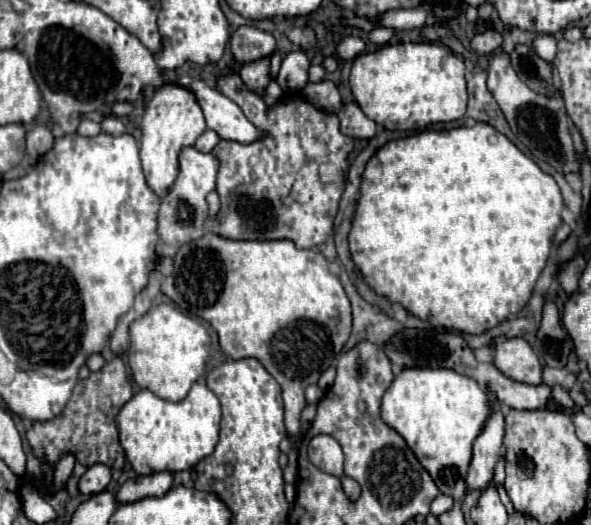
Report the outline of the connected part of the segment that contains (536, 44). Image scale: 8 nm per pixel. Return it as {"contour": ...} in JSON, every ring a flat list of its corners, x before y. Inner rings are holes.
{"contour":[[537,35,533,39,533,49,543,61,551,63,557,53,557,39,553,35]]}

